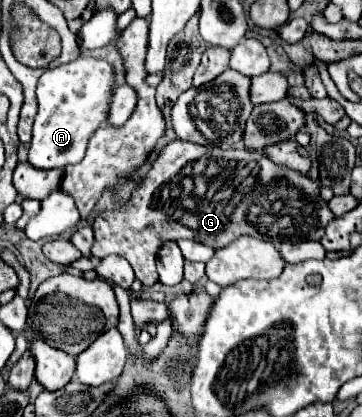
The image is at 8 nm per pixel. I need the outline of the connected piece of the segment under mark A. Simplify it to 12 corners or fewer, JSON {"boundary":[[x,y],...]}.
{"boundary":[[112,66],[48,68],[28,164],[78,164],[106,122]]}

